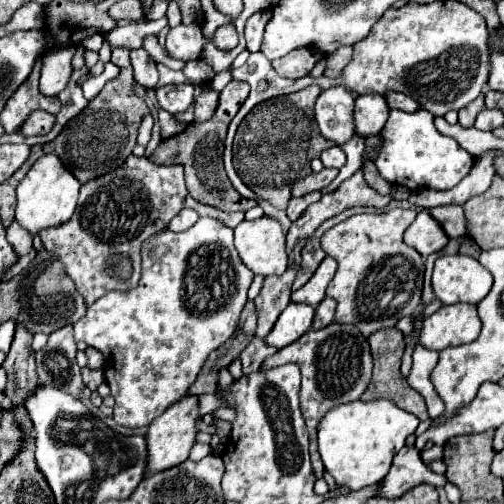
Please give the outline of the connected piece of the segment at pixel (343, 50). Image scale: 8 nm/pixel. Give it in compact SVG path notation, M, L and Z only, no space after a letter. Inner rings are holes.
M339 47L333 55L327 57L327 69L325 69L325 75L327 77L339 77L343 67L351 61L351 47Z

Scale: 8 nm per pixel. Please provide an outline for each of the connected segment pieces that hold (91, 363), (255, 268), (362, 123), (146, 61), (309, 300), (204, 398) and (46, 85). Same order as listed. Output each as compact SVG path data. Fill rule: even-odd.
M87 347L85 353L87 353L87 367L91 367L91 369L103 367L103 357L95 347Z
M269 217L239 223L235 227L235 249L255 275L283 275L287 269L285 233Z
M359 95L355 99L355 133L361 137L377 135L387 117L389 117L389 107L385 103L383 95Z
M133 49L131 51L131 65L135 81L147 89L157 87L157 63L147 55L145 49Z
M325 257L321 261L321 265L317 267L317 271L313 273L313 277L301 289L293 291L291 301L307 303L307 305L317 307L323 301L323 297L325 297L325 289L329 285L329 281L333 279L335 269L337 269L337 261L333 257Z
M204 394L199 396L198 403L201 417L206 414L212 414L218 408L224 407L222 401L219 398L216 398L214 394Z
M75 47L53 49L45 53L41 79L39 79L39 89L43 95L59 95L67 87L73 73L73 67L71 67L73 53L75 53Z

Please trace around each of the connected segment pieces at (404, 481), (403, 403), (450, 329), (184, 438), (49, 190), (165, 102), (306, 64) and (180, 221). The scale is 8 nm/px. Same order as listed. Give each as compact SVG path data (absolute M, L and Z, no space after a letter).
M403 447L389 469L389 475L385 475L379 495L381 497L401 497L415 485L429 483L433 487L445 487L447 479L445 475L433 473L421 459L421 453L415 447Z
M381 329L377 333L373 333L369 339L369 345L371 345L371 355L373 355L373 379L367 387L367 391L361 395L361 401L373 401L373 399L379 399L379 397L385 397L385 399L391 399L397 407L417 415L419 419L427 419L427 405L425 405L425 399L421 393L417 393L413 387L409 387L407 379L401 375L401 357L403 357L403 351L405 351L405 335L399 331L399 329Z
M469 303L443 305L439 311L423 321L421 345L433 351L441 351L451 345L463 345L477 339L481 321L477 307Z
M183 397L177 403L173 403L161 417L157 417L145 435L147 441L147 467L145 467L145 477L155 475L159 471L165 471L169 467L175 467L183 463L189 457L189 451L195 443L195 421L199 419L197 413L197 397Z
M55 155L39 157L31 171L23 177L23 181L17 185L17 209L15 209L15 221L21 223L21 227L31 235L39 235L43 229L59 227L67 219L73 217L77 195L79 195L81 183L61 165L61 161Z
M191 83L185 85L165 85L165 87L157 87L155 95L159 105L169 111L169 113L183 113L191 107L193 103L193 93L195 87Z
M301 47L297 51L291 51L289 55L273 61L273 69L287 79L299 79L305 77L317 61L323 59L323 53L315 51L313 47Z
M183 209L179 215L175 215L175 217L171 219L169 229L171 229L171 231L185 231L185 229L189 229L197 219L199 219L197 211L193 211L193 209Z

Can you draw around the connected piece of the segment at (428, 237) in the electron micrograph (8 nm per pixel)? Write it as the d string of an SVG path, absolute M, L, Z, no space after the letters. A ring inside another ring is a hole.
M419 211L417 219L405 231L405 243L417 249L423 257L441 251L449 237L439 227L439 223L429 215L429 211Z

